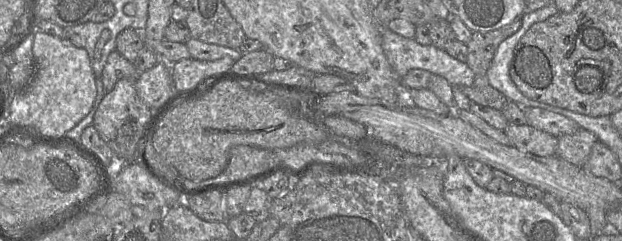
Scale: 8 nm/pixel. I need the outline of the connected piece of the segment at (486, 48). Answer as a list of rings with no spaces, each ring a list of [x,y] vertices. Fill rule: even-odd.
[[[521,17],[509,25],[488,32],[473,32],[466,44],[468,49],[467,65],[476,77],[485,77],[498,46],[521,27]]]

